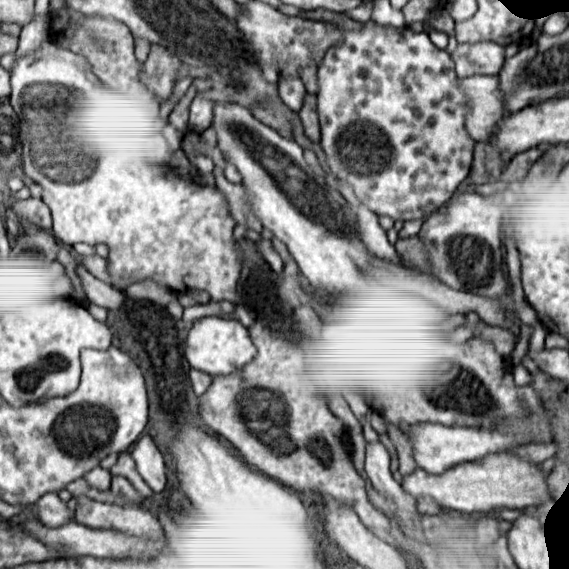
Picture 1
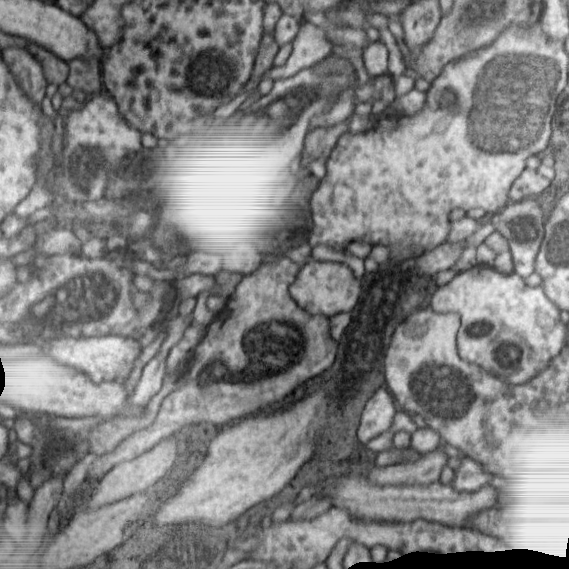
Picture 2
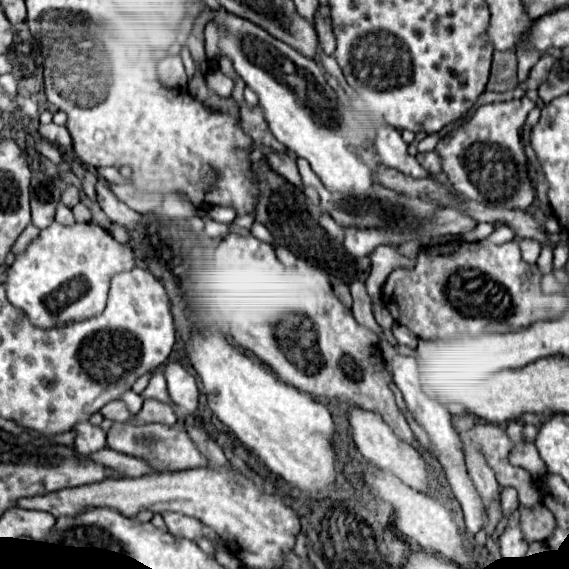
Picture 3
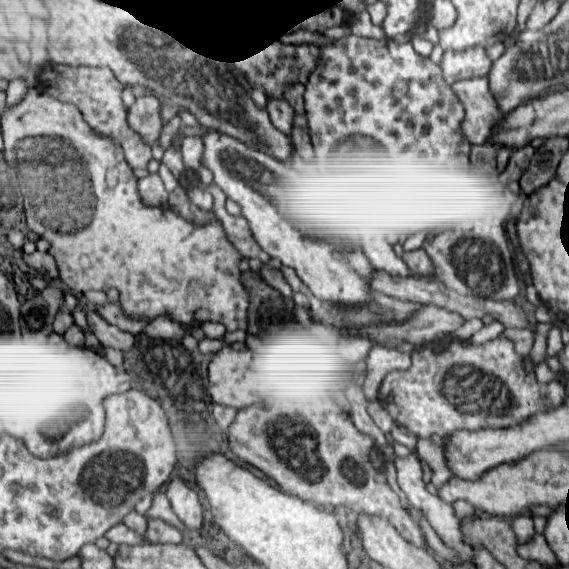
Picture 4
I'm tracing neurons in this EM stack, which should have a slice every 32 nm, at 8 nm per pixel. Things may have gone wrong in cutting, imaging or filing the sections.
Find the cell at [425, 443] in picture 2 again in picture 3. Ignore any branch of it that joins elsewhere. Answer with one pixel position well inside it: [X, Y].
[134, 401]

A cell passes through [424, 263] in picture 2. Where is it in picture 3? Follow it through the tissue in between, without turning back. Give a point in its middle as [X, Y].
[108, 200]

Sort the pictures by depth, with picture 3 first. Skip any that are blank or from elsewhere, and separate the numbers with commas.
3, 4, 1, 2

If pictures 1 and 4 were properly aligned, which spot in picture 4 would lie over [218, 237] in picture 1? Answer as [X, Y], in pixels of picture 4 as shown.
[225, 269]

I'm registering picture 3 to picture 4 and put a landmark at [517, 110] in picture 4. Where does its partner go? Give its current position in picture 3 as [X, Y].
[542, 19]

